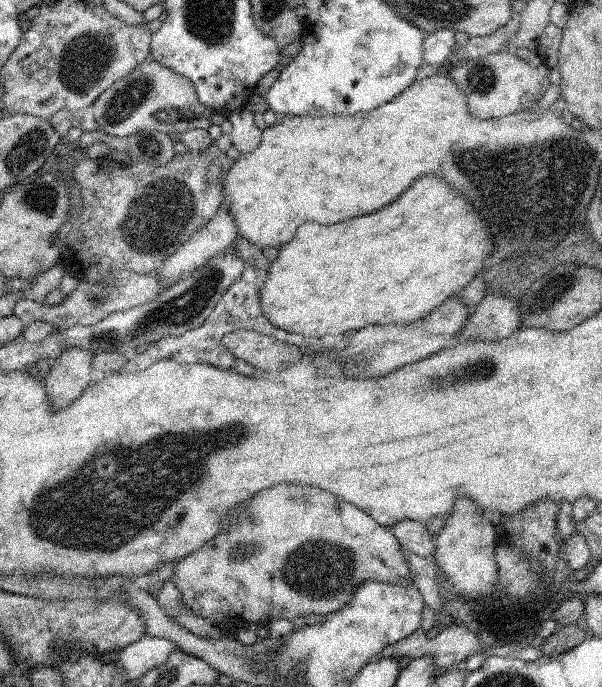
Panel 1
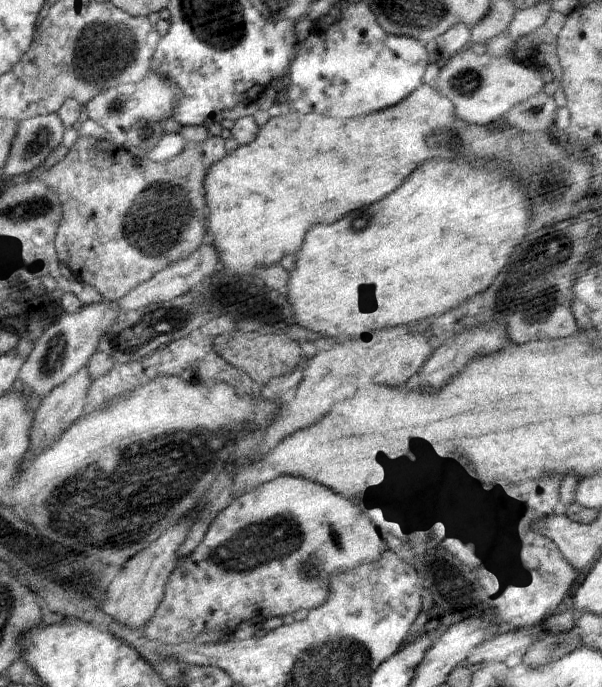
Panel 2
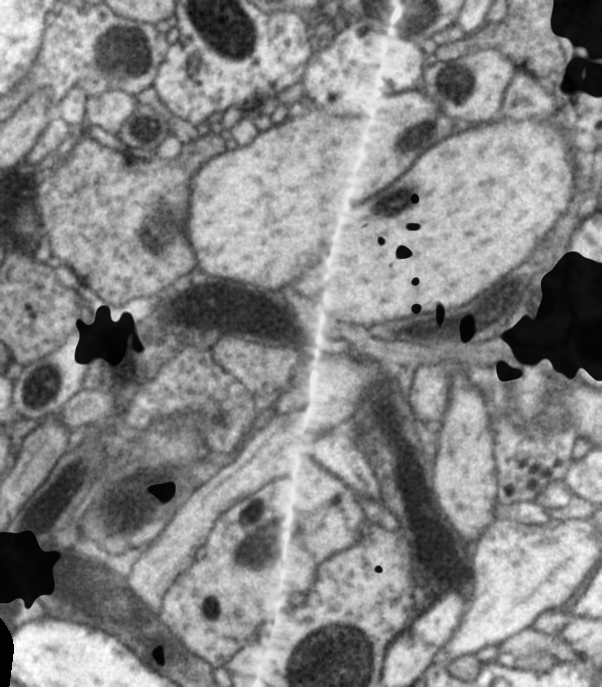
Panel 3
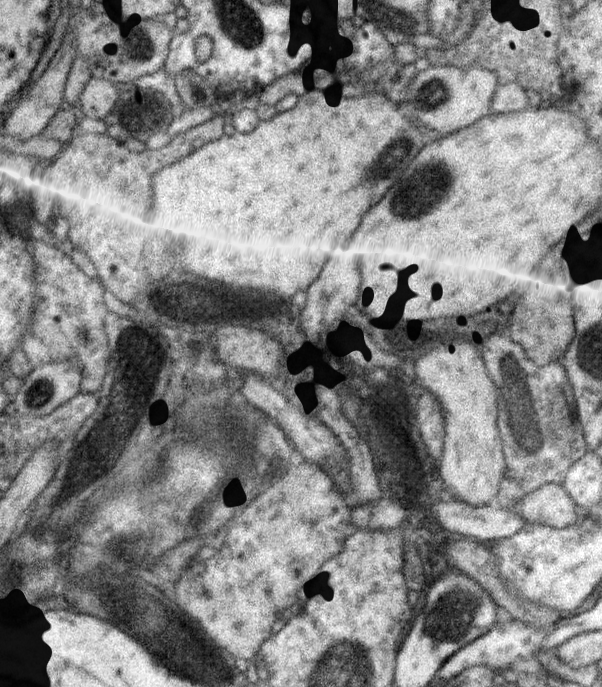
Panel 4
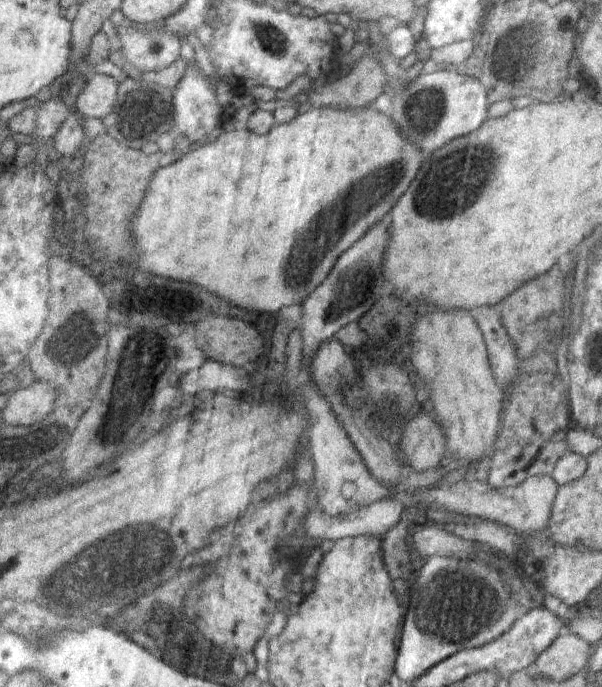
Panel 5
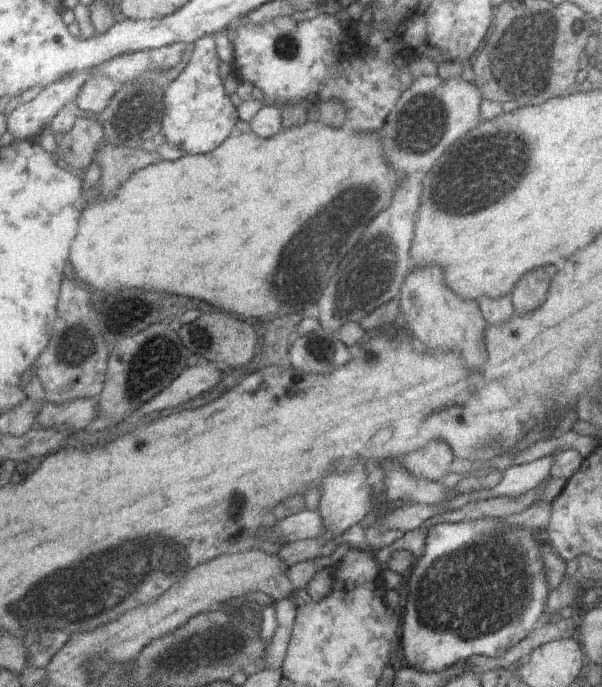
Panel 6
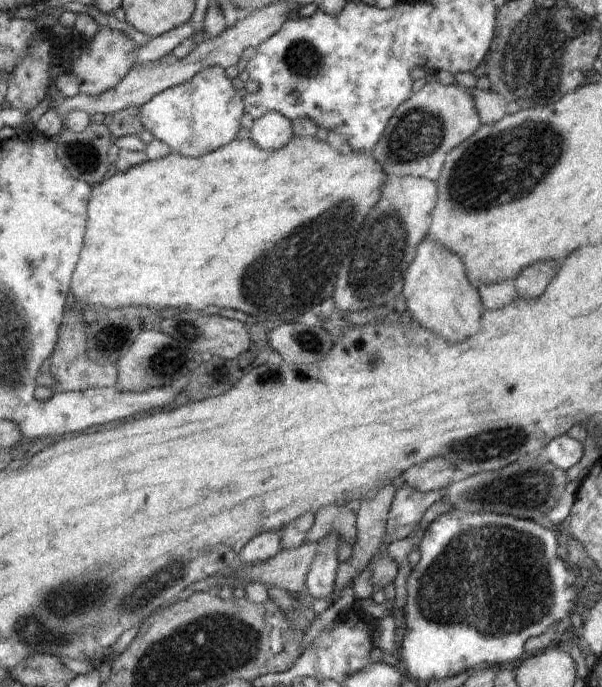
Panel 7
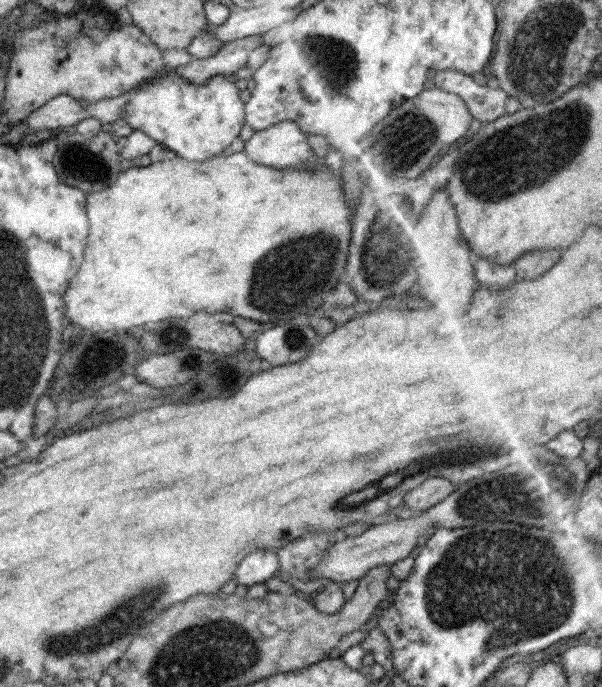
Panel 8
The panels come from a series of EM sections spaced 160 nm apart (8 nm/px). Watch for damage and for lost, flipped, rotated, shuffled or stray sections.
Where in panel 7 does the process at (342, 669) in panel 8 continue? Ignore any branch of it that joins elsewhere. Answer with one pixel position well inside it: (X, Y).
(378, 682)

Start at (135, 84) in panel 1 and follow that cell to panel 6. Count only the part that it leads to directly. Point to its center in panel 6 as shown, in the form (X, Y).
(97, 91)

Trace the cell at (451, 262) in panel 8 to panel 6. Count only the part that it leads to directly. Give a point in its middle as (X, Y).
(438, 316)

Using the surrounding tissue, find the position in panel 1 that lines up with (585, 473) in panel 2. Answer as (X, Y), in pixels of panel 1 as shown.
(585, 473)

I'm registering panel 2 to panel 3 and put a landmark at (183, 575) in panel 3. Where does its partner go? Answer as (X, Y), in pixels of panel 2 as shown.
(185, 568)

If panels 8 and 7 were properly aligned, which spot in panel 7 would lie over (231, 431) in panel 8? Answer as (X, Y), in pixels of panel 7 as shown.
(228, 426)

